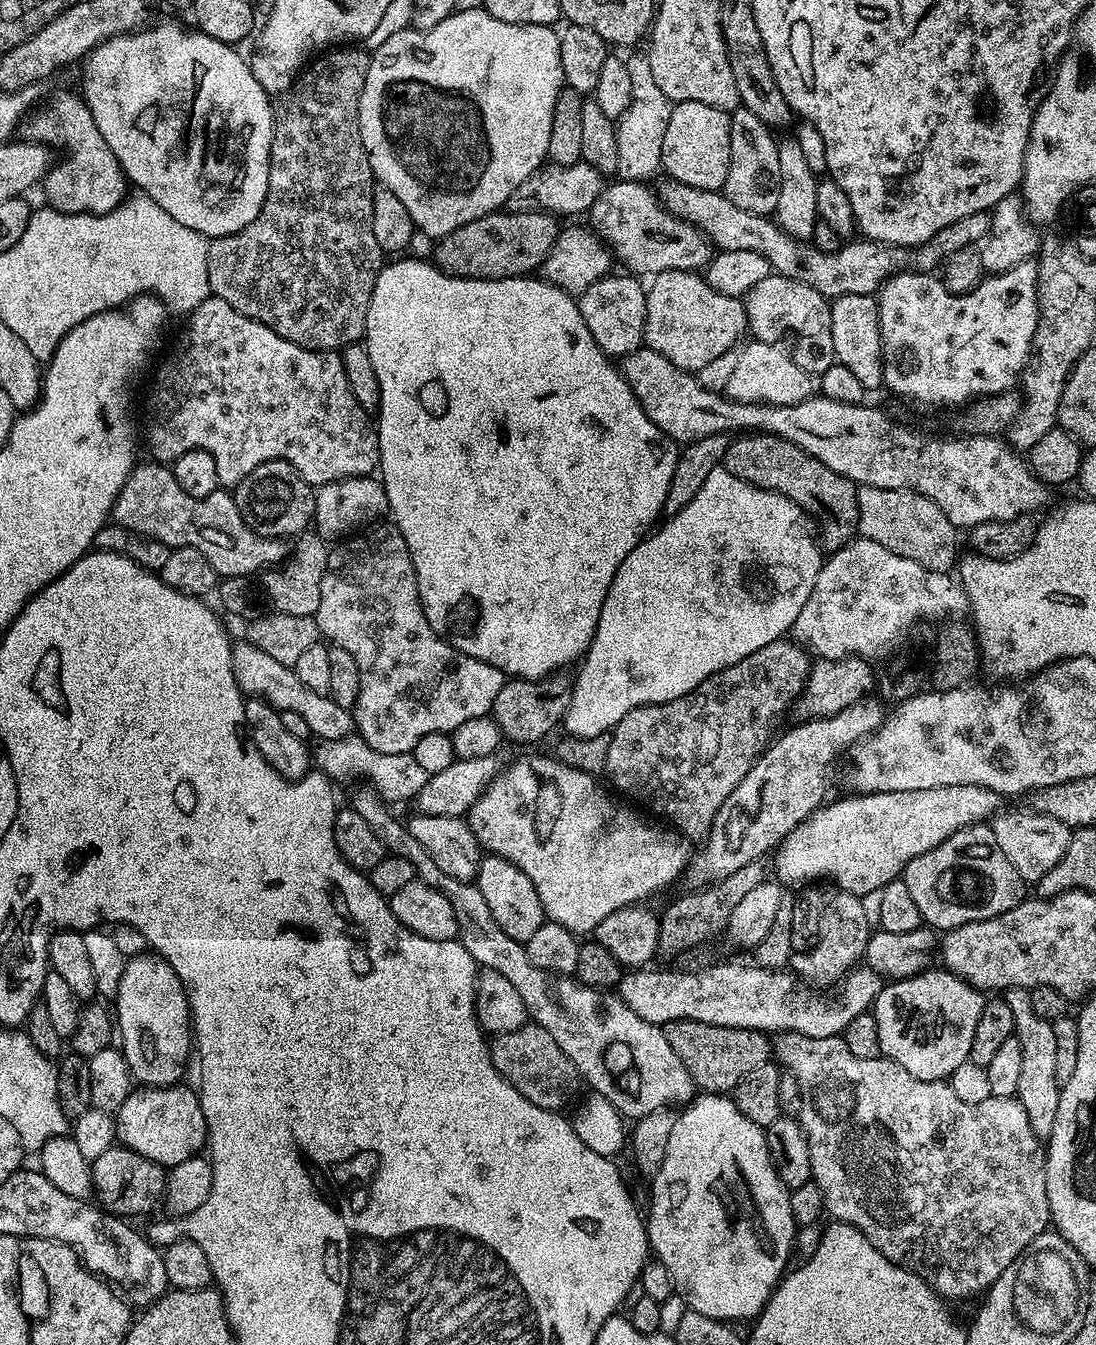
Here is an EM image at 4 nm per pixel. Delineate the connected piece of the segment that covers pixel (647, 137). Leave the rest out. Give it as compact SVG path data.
M647 55L630 56L627 69L630 70L630 80L633 83L634 94L631 106L626 114L617 121L616 137L618 138L618 166L615 173L622 180L647 181L656 170L661 169L662 143L666 138L666 130L670 122L673 101L666 98L650 69Z

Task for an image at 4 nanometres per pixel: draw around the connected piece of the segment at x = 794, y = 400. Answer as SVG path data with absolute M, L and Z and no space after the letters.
M753 339L740 348L738 367L730 378L727 395L743 404L797 404L807 400L814 392L813 373L798 366L796 356L780 344L767 344Z

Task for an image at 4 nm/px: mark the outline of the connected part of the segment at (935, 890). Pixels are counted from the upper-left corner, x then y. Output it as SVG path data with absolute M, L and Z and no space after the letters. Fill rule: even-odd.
M987 823L958 830L934 850L926 850L904 868L902 878L918 906L921 921L932 930L957 928L1006 914L1026 896L1026 881L1010 866Z

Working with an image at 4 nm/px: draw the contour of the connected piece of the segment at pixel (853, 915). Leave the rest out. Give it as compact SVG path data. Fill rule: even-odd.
M837 891L835 895L836 897L825 906L824 913L816 924L816 941L813 942L812 949L809 952L797 951L790 961L791 971L801 981L806 980L804 982L812 986L832 983L835 985L843 981L864 959L864 950L870 935L866 910L862 910L862 902L858 896L841 891Z

